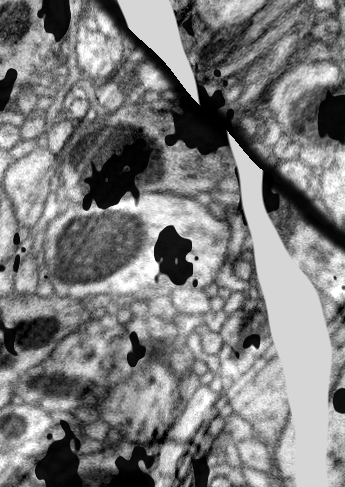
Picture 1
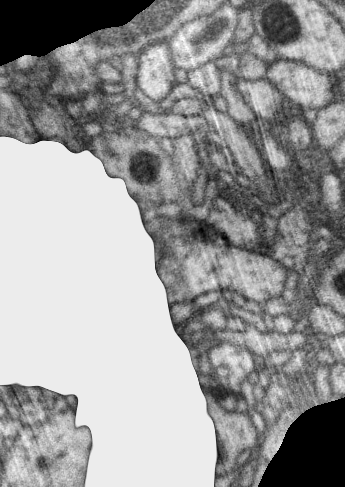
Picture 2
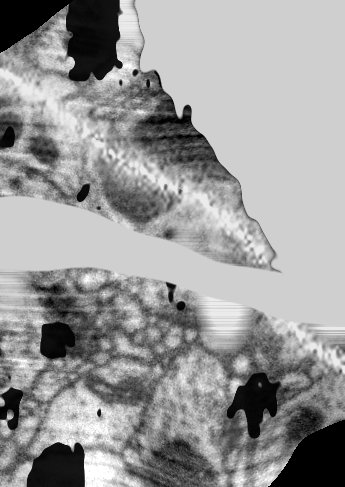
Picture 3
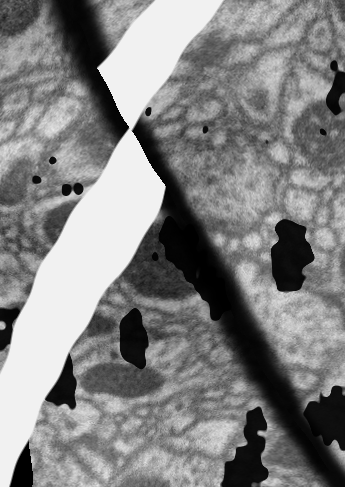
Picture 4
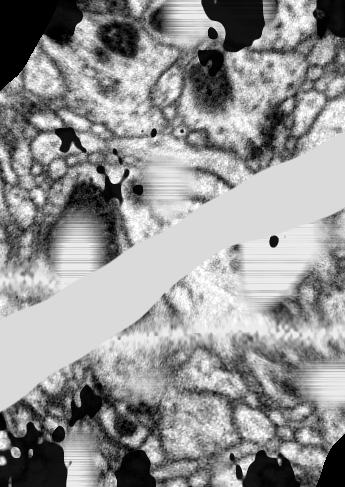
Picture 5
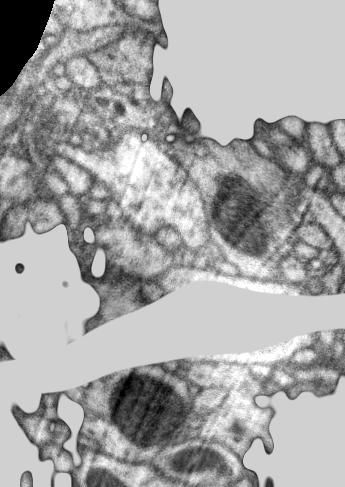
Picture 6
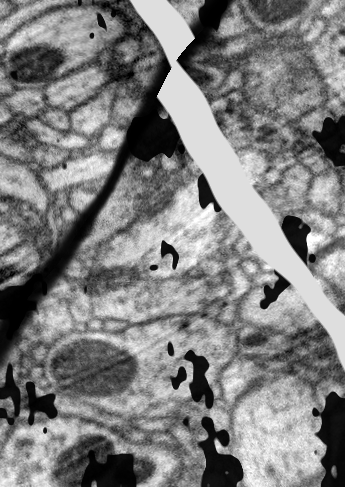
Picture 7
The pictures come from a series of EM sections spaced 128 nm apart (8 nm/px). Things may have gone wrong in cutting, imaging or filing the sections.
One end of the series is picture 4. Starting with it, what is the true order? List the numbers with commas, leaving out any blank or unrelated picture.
4, 1, 3, 5, 6, 7, 2

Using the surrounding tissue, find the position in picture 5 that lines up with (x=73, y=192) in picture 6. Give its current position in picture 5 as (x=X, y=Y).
(x=309, y=305)

